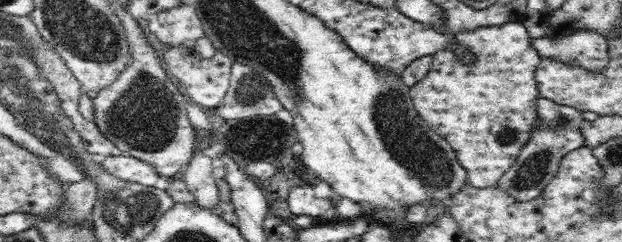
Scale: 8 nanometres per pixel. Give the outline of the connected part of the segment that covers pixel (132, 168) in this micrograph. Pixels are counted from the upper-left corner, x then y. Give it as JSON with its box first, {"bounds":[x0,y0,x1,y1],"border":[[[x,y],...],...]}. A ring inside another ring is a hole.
{"bounds":[99,155,158,187],"border":[[[130,155],[105,156],[99,161],[106,172],[110,172],[123,181],[149,187],[155,187],[158,183],[158,172],[149,163]]]}

